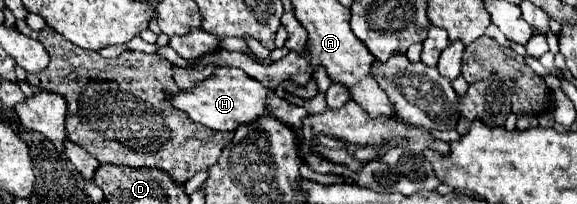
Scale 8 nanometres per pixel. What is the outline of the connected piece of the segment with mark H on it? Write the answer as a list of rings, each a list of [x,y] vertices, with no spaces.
[[[214,66],[214,74],[206,80],[200,80],[200,82],[194,82],[192,90],[178,90],[176,94],[166,94],[168,102],[186,112],[194,122],[200,122],[204,124],[206,128],[212,128],[212,130],[236,130],[240,124],[244,122],[252,122],[256,120],[258,116],[264,114],[264,108],[270,108],[272,114],[286,122],[288,126],[300,130],[302,126],[302,118],[308,114],[302,106],[294,106],[290,104],[288,100],[282,100],[278,98],[274,92],[266,90],[258,80],[250,78],[244,70],[240,68],[232,68],[232,66]]]

